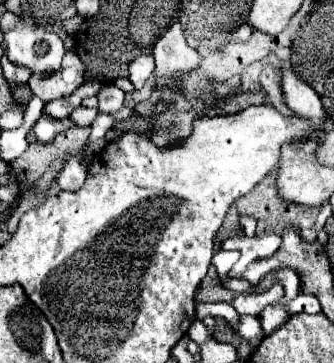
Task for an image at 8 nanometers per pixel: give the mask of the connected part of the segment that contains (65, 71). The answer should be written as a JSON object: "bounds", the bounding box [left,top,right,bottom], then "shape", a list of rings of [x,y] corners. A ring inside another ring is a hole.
{"bounds":[28,52,84,102],"shape":[[[68,52],[62,60],[62,66],[56,72],[50,72],[46,76],[32,76],[28,84],[38,98],[50,102],[74,92],[74,88],[78,88],[82,82],[84,82],[84,64],[78,58],[78,54]]]}

